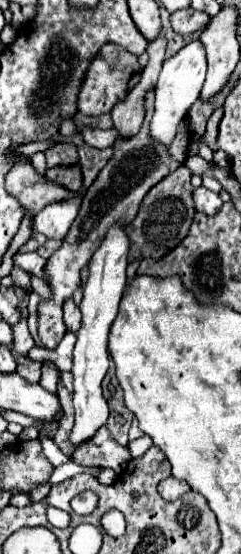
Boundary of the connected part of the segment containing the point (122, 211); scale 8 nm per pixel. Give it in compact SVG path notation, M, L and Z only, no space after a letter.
M148 92L146 94L146 120L144 120L142 130L134 138L128 138L128 140L118 138L116 140L116 144L112 146L114 156L100 170L94 184L86 190L80 212L76 216L72 228L68 230L68 234L62 242L62 248L56 250L44 266L44 272L50 278L48 284L52 288L52 300L42 300L42 304L40 304L38 330L40 330L40 344L48 350L54 350L58 346L58 342L62 340L62 336L66 334L66 326L64 326L64 320L62 320L62 302L64 302L64 298L72 296L76 288L82 286L80 270L90 262L94 250L98 250L106 230L116 220L132 222L136 212L138 212L138 206L140 206L142 198L146 196L146 192L154 184L158 184L164 176L168 176L170 172L180 168L186 160L186 150L188 150L188 142L190 142L188 120L182 120L172 146L166 148L166 146L154 142L148 136L148 124L150 124L152 112L154 112L154 92Z

